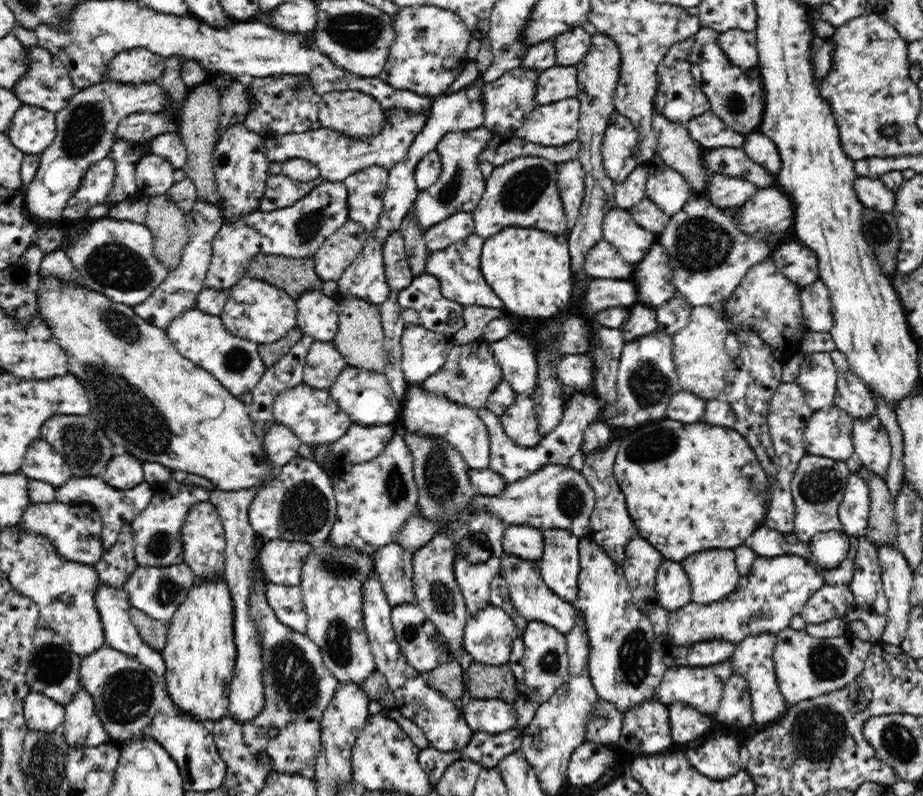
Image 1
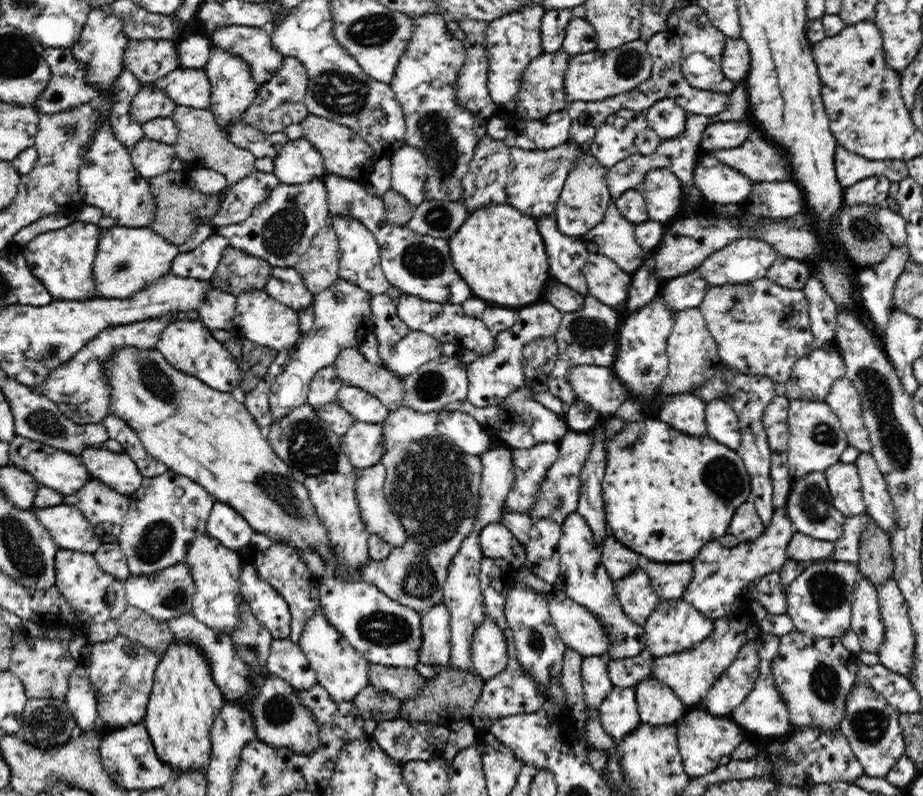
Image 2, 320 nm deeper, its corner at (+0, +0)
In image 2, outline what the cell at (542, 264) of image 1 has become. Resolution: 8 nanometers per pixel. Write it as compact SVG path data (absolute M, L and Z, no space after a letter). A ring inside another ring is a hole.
M506 204L487 205L468 212L464 222L448 236L450 260L458 275L468 283L474 297L504 307L521 308L541 301L542 288L552 277L548 272L548 261L542 237L538 233L534 218Z

